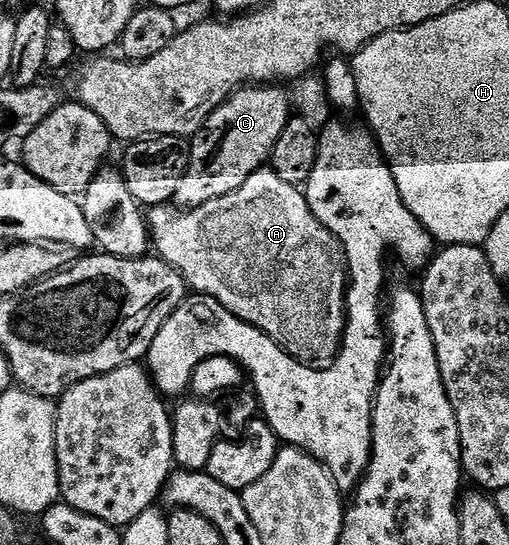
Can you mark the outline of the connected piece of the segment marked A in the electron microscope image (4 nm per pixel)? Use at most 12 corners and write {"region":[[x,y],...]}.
{"region":[[271,170],[146,219],[193,293],[327,366],[348,259]]}

